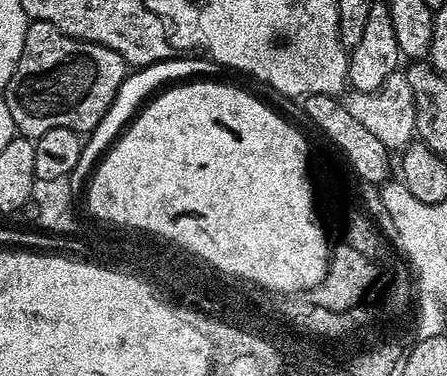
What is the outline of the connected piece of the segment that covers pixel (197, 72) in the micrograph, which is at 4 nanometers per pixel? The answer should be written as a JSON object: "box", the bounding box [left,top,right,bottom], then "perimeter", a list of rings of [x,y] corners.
{"box":[67,58,218,188],"perimeter":[[[173,58],[163,60],[157,64],[147,64],[145,68],[137,68],[131,74],[125,75],[122,86],[118,90],[110,110],[106,110],[102,122],[98,122],[96,129],[87,133],[84,140],[84,149],[78,158],[78,166],[74,166],[74,170],[67,176],[67,179],[70,182],[74,182],[76,186],[83,188],[89,182],[89,176],[97,168],[101,157],[111,149],[113,144],[119,141],[122,133],[132,123],[134,117],[153,94],[159,93],[165,86],[172,86],[177,82],[191,82],[201,78],[215,77],[217,75],[215,72],[218,71],[216,61],[211,58],[203,59],[179,60],[179,58]]]}

